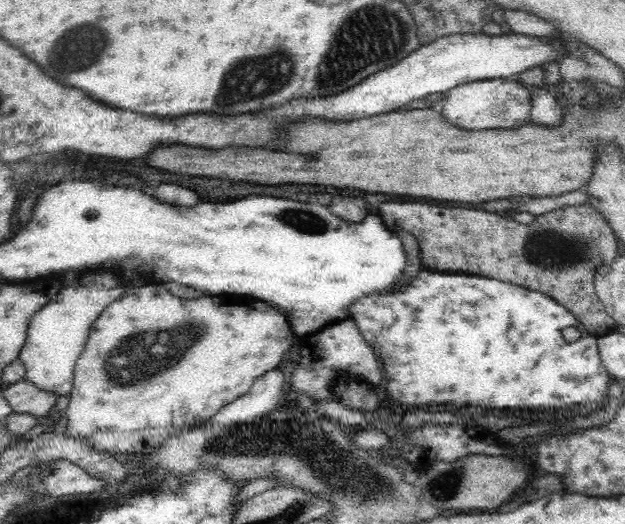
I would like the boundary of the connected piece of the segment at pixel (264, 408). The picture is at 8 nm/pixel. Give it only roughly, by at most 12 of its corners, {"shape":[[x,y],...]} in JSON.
{"shape":[[282,366],[257,377],[247,393],[212,419],[239,423],[275,411]]}

